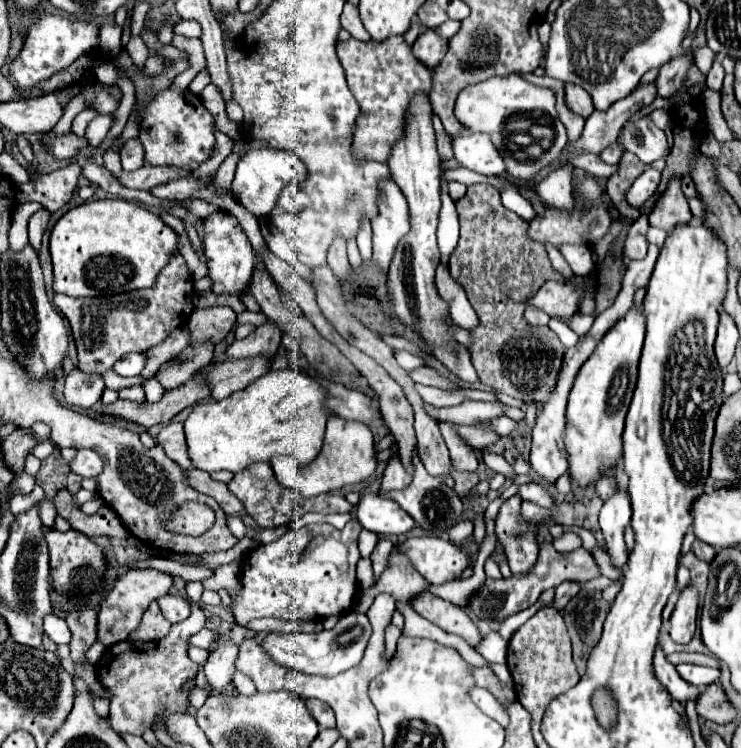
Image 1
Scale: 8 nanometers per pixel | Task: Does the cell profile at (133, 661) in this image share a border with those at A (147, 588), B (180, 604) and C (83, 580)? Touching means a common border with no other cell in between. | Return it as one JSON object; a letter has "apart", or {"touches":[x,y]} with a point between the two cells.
{"A":{"touches":[116,643]},"B":{"touches":[189,614]},"C":"apart"}

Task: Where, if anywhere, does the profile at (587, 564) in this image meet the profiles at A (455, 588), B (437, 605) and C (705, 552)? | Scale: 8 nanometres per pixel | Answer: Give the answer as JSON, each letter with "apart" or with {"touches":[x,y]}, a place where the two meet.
{"A":{"touches":[475,591]},"B":{"touches":[469,614]},"C":"apart"}

